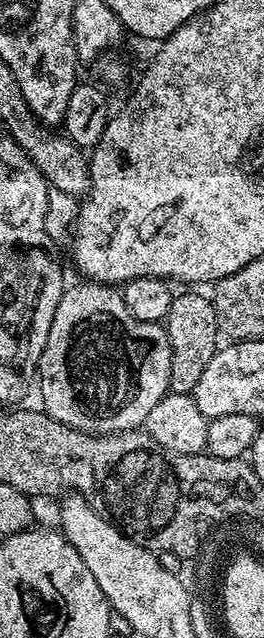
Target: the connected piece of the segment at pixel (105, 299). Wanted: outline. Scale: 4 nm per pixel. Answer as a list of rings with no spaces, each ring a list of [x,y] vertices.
[[[80,283],[76,290],[72,287],[65,288],[60,296],[58,307],[54,311],[54,323],[50,323],[50,331],[46,335],[46,347],[40,356],[38,366],[38,385],[40,381],[40,401],[43,412],[53,417],[58,423],[66,423],[66,427],[74,427],[83,433],[95,433],[103,435],[105,433],[122,433],[135,430],[143,426],[146,415],[150,415],[150,410],[161,401],[165,395],[170,392],[168,384],[170,383],[170,339],[168,338],[167,328],[159,321],[143,321],[134,319],[130,311],[126,311],[126,303],[123,296],[113,286],[102,285],[99,283]]]

